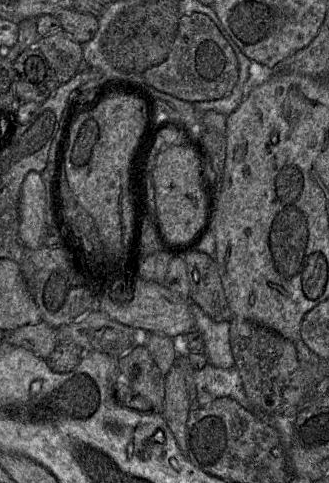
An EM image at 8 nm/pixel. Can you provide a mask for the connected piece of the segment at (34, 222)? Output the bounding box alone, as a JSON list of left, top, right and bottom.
[18,172,46,249]

